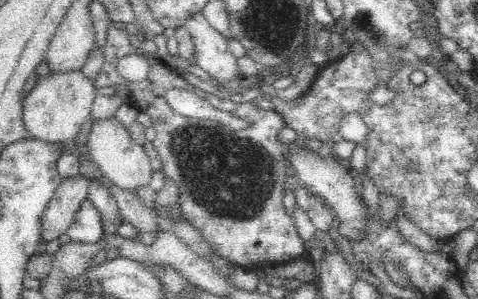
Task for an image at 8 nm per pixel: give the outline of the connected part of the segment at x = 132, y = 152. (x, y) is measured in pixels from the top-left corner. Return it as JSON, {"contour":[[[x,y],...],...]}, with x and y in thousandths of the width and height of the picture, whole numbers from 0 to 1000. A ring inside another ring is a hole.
{"contour":[[[241,391],[224,398],[197,398],[190,445],[186,445],[186,528],[207,555],[209,575],[241,625],[272,639],[287,656],[291,625],[308,625],[320,592],[320,555],[316,535],[297,488],[278,472],[268,431],[253,418]]]}

